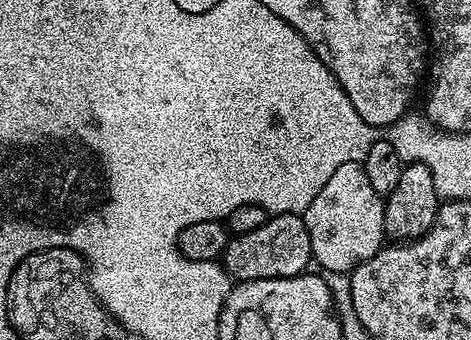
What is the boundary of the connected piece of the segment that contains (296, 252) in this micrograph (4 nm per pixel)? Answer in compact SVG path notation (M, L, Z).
M276 212L266 224L262 224L262 228L229 237L222 268L229 278L241 283L267 278L293 278L305 273L312 261L310 232L306 232L303 217L296 212Z

